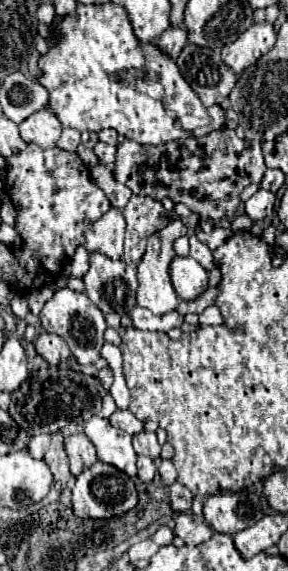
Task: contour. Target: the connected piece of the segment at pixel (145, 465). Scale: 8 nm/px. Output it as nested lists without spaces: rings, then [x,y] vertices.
[[[139,456],[139,460],[137,460],[137,476],[141,478],[141,482],[151,484],[153,478],[155,478],[155,472],[157,472],[155,462],[151,458],[147,458],[147,456]]]

